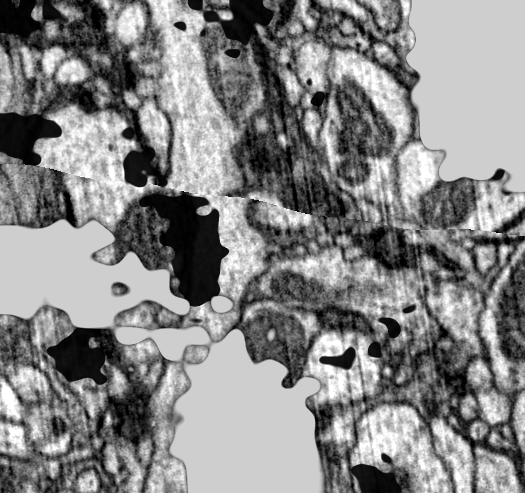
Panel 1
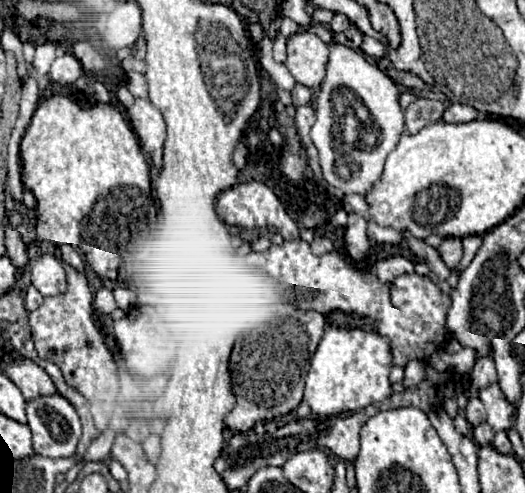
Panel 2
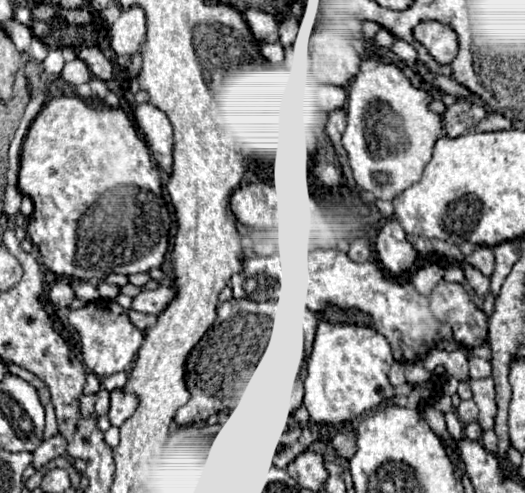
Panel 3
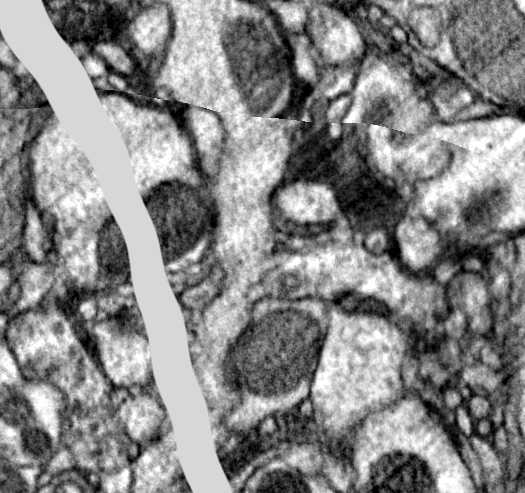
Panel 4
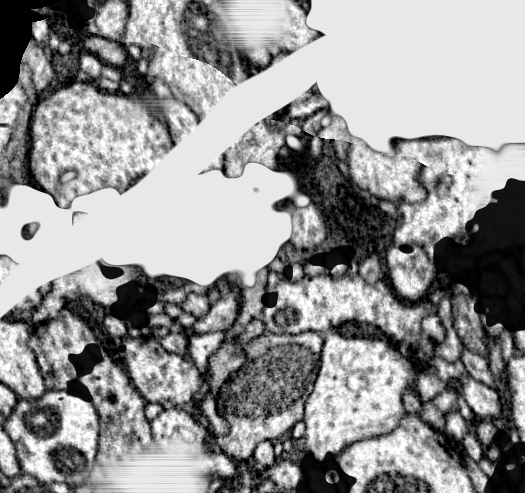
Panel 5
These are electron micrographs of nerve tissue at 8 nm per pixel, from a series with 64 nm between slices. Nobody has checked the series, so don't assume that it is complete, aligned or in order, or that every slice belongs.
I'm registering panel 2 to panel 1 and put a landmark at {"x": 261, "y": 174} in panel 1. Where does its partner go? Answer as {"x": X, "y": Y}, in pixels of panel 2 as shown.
{"x": 254, "y": 171}

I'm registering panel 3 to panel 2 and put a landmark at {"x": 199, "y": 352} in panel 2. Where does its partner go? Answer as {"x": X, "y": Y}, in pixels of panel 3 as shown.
{"x": 165, "y": 345}

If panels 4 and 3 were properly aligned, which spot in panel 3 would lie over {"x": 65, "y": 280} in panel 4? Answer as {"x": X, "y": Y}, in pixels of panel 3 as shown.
{"x": 37, "y": 269}

